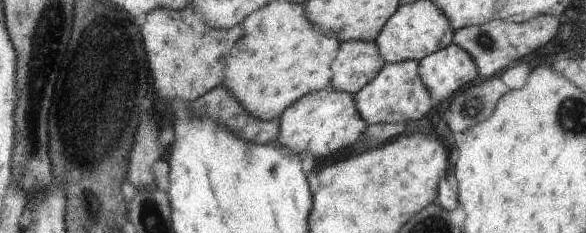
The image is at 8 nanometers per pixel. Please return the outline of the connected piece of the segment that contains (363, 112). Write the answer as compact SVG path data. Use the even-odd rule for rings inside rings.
M415 60L386 64L375 79L353 94L360 116L368 121L369 125L398 124L418 120L424 114L428 114L433 107L437 107L431 93L425 87L424 80L421 79L418 68L419 62Z

